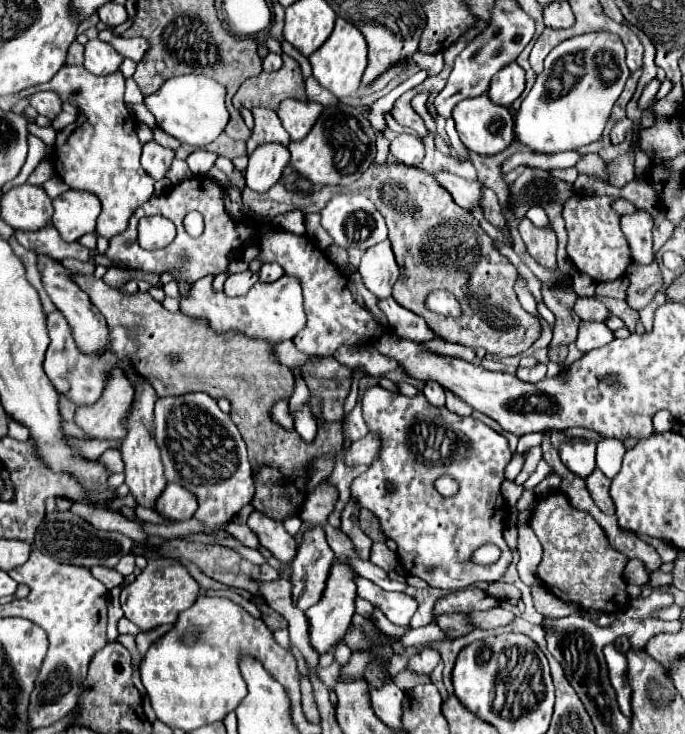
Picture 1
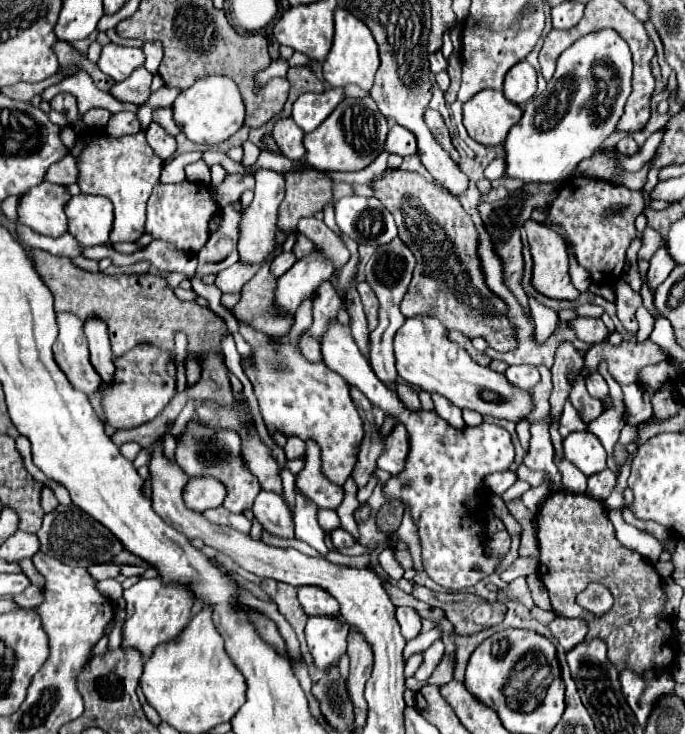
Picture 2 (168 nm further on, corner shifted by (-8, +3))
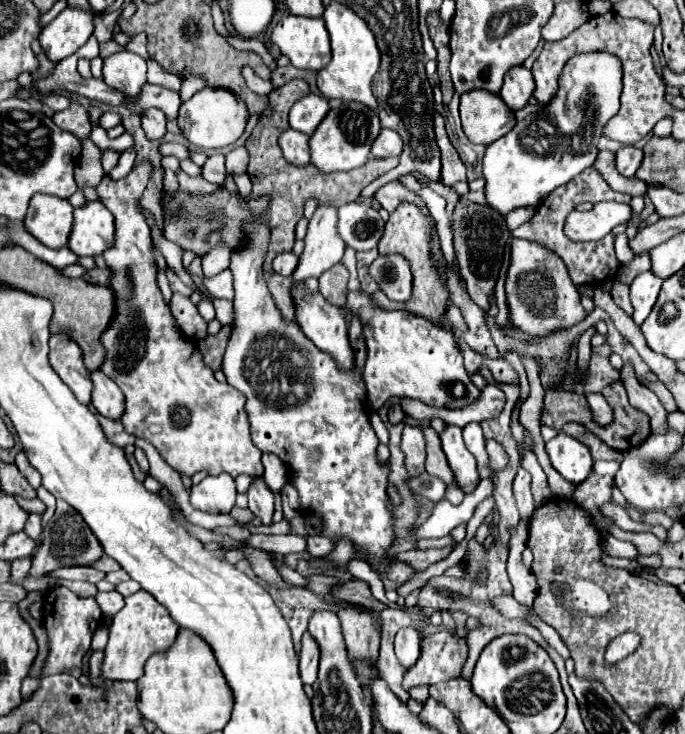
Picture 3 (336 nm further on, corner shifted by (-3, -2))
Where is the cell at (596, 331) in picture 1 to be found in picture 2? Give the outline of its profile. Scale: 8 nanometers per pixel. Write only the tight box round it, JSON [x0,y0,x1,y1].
[569,318,609,344]

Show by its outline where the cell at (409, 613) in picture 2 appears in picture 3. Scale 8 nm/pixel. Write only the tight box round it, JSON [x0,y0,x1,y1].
[396,629,420,669]

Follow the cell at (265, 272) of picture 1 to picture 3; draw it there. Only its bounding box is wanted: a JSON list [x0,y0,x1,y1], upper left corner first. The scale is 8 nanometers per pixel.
[274,253,298,277]

